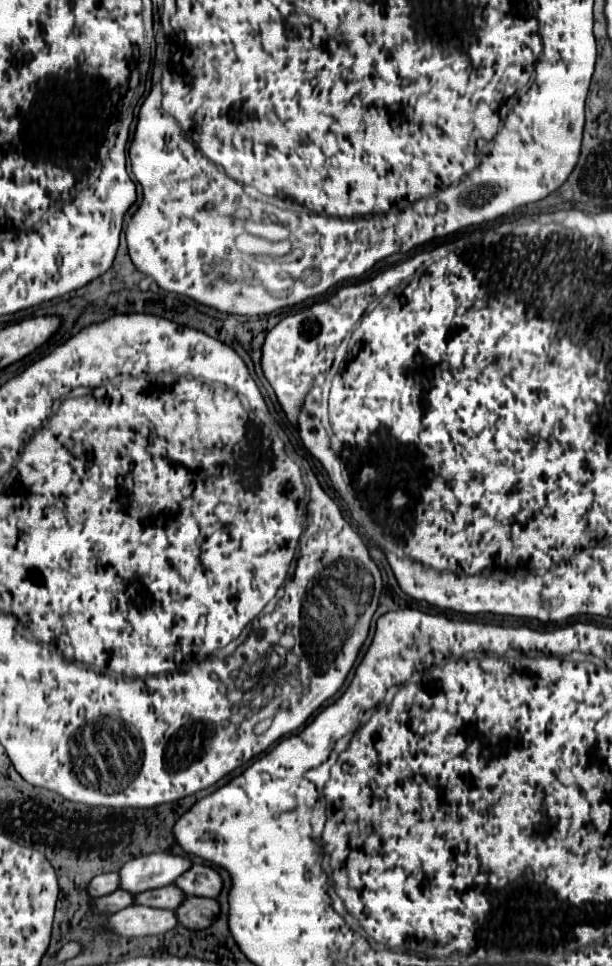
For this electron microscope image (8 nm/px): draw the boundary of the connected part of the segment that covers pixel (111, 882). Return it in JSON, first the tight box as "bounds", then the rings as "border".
{"bounds":[89,872,119,896],"border":[[[111,872],[111,874],[101,874],[101,876],[95,876],[91,880],[91,886],[89,886],[89,894],[91,896],[103,896],[103,894],[109,894],[111,890],[119,888],[119,876],[117,872]]]}

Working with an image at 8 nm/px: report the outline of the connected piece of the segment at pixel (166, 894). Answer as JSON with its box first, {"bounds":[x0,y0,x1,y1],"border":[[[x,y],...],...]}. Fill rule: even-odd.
{"bounds":[135,884,185,908],"border":[[[167,884],[157,890],[147,890],[139,894],[139,900],[135,904],[145,904],[145,906],[155,906],[155,908],[179,908],[181,902],[185,900],[185,892],[177,884]]]}

